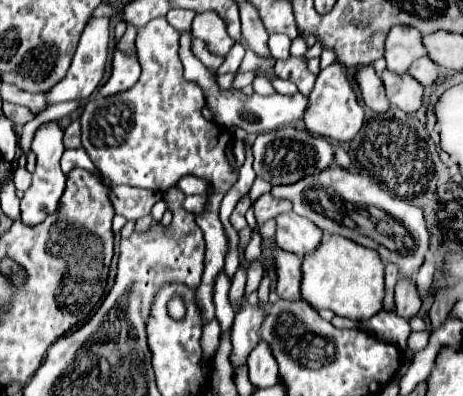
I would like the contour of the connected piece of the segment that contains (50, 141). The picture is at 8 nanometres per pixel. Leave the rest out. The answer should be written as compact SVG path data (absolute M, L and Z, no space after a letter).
M46 123L42 125L32 141L32 151L36 155L36 171L32 173L32 185L26 189L22 201L20 201L20 209L22 209L22 223L28 227L40 225L48 215L52 215L58 209L58 201L62 197L64 191L64 183L66 183L66 175L60 169L60 157L64 153L64 145L62 145L62 129L58 127L58 123Z

